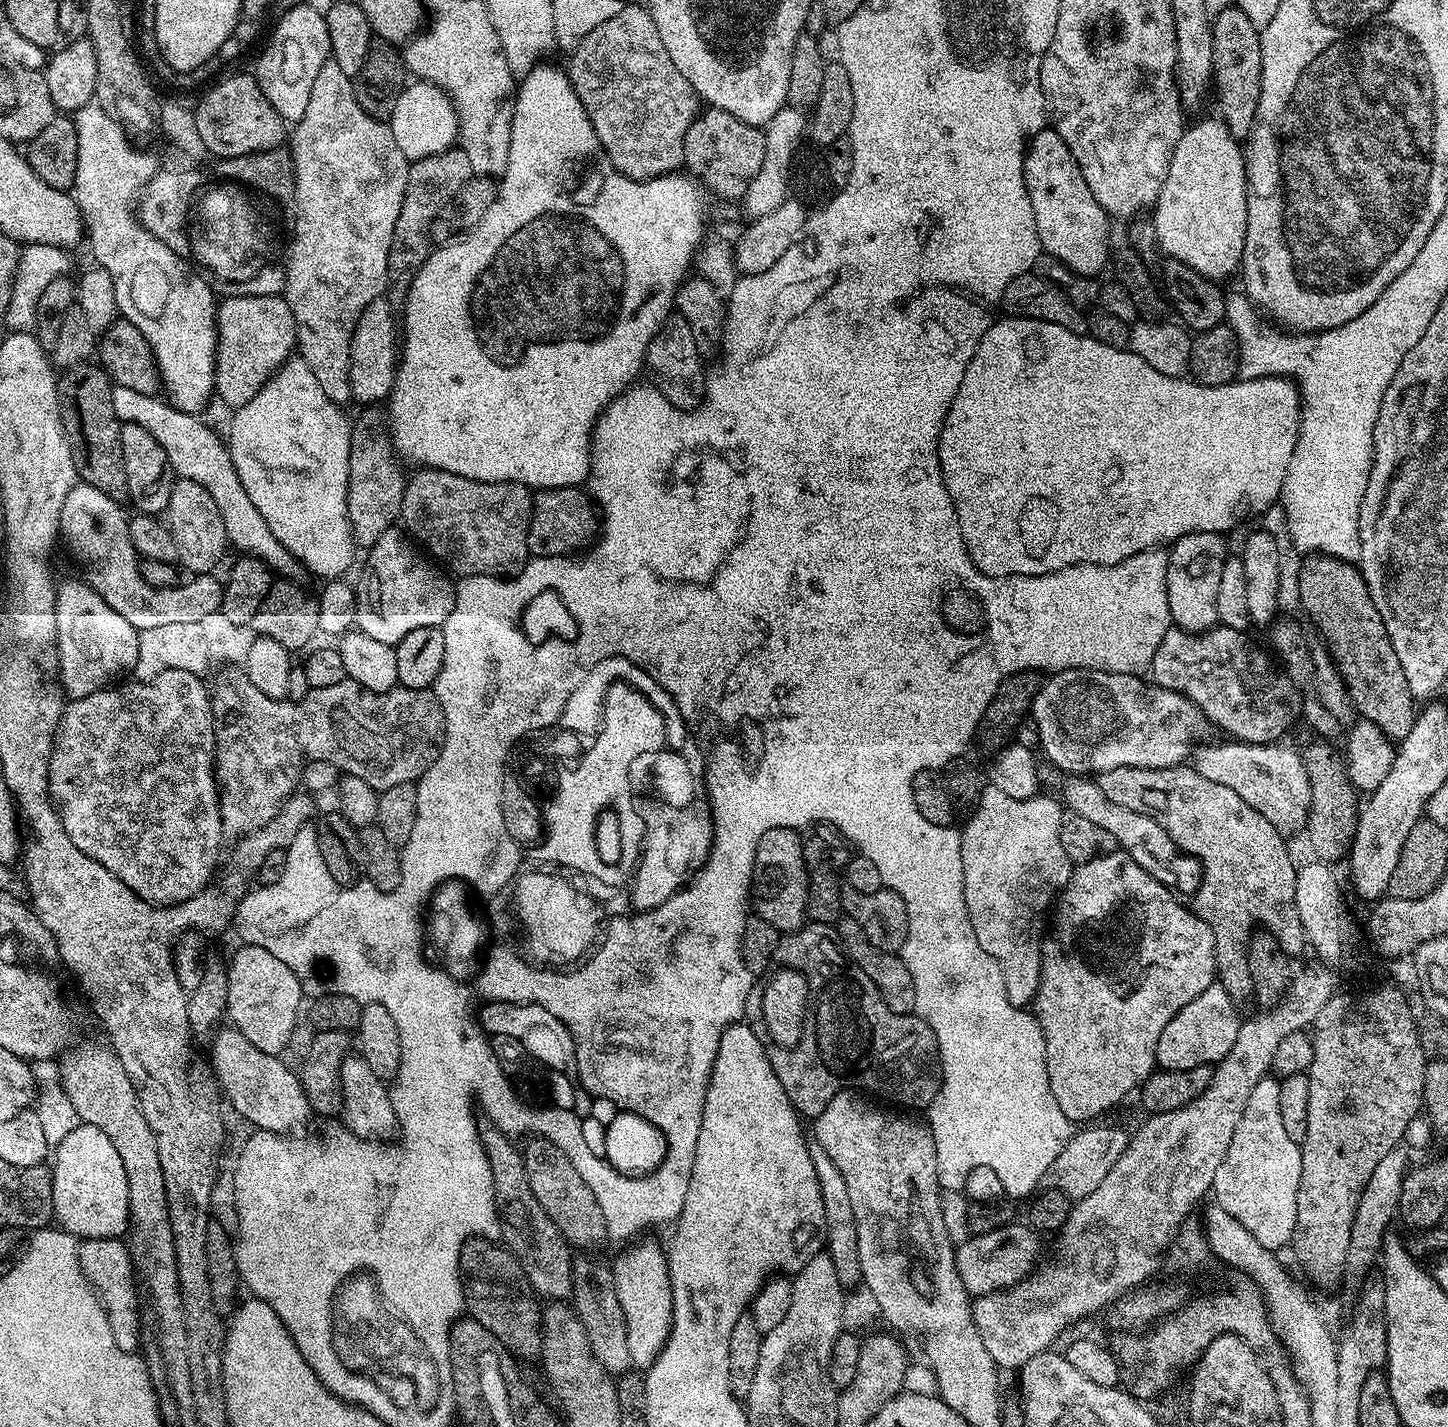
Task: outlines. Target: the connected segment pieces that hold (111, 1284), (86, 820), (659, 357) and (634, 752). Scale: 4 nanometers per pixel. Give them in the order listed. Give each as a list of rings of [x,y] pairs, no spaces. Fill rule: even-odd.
[[[98,1238],[83,1241],[80,1244],[80,1265],[89,1286],[96,1294],[96,1299],[104,1307],[110,1330],[114,1330],[114,1342],[118,1342],[122,1350],[136,1352],[141,1347],[140,1300],[136,1297],[138,1280],[134,1275],[129,1245],[123,1239]]]
[[[164,670],[162,674],[158,674],[153,680],[136,680],[135,682],[131,682],[132,684],[120,682],[115,686],[98,690],[94,694],[86,694],[86,698],[72,700],[65,707],[64,715],[60,717],[60,726],[52,748],[52,757],[48,760],[48,794],[51,796],[53,804],[56,805],[56,811],[60,814],[60,821],[66,830],[66,834],[70,834],[70,842],[74,842],[74,846],[78,846],[78,850],[82,850],[82,854],[94,858],[94,862],[102,862],[102,866],[106,866],[106,870],[110,870],[110,874],[122,878],[122,882],[126,882],[126,886],[130,886],[130,890],[134,890],[134,894],[138,894],[143,900],[149,900],[151,904],[159,904],[161,906],[181,904],[190,898],[194,898],[197,894],[204,891],[205,888],[209,887],[211,880],[208,879],[215,874],[216,863],[220,860],[220,847],[226,843],[222,818],[220,817],[220,790],[216,779],[216,769],[214,767],[214,757],[218,747],[216,743],[216,721],[212,715],[210,688],[209,685],[204,685],[204,682],[201,677],[190,674],[188,670]]]
[[[679,314],[669,316],[660,327],[660,333],[650,342],[646,357],[647,371],[652,371],[651,379],[660,393],[676,408],[691,410],[700,407],[704,401],[706,387],[706,371],[704,372],[705,357],[700,355],[694,342],[694,333],[690,330],[690,322]]]
[[[618,683],[610,686],[604,703],[604,717],[596,737],[600,744],[584,756],[584,764],[572,772],[572,776],[564,776],[560,780],[560,792],[556,792],[556,800],[552,800],[552,808],[548,808],[548,844],[544,844],[544,856],[548,860],[564,860],[564,864],[576,864],[576,868],[584,868],[584,872],[596,872],[600,880],[624,880],[624,872],[628,872],[628,864],[632,864],[632,856],[636,856],[636,840],[640,840],[640,820],[636,816],[625,815],[620,821],[624,831],[624,864],[620,868],[604,868],[600,860],[596,860],[596,848],[592,848],[592,820],[596,820],[599,812],[608,809],[608,800],[616,800],[616,812],[627,814],[632,809],[628,804],[628,791],[622,787],[626,782],[624,772],[628,772],[628,760],[632,756],[640,756],[640,752],[652,752],[662,738],[670,735],[670,728],[664,725],[664,716],[648,701],[649,697],[638,688]],[[608,752],[612,752],[612,768],[608,768]]]

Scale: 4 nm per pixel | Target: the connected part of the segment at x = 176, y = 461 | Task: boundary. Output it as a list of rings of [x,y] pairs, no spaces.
[[[115,386],[112,390],[114,414],[118,414],[121,424],[137,424],[146,426],[154,438],[158,438],[158,446],[166,450],[166,458],[170,462],[173,473],[179,479],[190,479],[198,482],[210,492],[218,511],[222,514],[223,525],[228,535],[228,543],[237,553],[258,558],[268,565],[273,573],[284,578],[292,578],[297,574],[298,561],[295,556],[282,547],[266,526],[266,518],[258,514],[258,506],[250,502],[250,494],[242,486],[242,478],[238,478],[238,470],[234,470],[234,462],[228,453],[228,446],[223,435],[220,436],[208,424],[200,421],[199,415],[190,412],[179,412],[177,408],[165,402],[160,396],[137,394],[126,386]]]

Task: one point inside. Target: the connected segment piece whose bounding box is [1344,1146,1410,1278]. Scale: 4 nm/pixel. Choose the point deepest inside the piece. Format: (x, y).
(1380, 1203)

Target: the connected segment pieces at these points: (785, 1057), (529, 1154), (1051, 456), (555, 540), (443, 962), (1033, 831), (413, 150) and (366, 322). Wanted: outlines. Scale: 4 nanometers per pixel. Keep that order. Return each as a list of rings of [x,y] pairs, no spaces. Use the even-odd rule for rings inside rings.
[[[808,922],[799,932],[785,935],[776,948],[775,963],[781,964],[784,968],[778,969],[779,967],[777,967],[771,973],[771,976],[773,975],[772,980],[760,978],[753,983],[748,995],[746,1022],[752,1027],[754,1034],[758,1034],[758,1038],[768,1049],[770,1066],[774,1066],[774,1074],[778,1074],[778,1082],[782,1082],[782,1090],[786,1090],[790,1102],[801,1117],[814,1118],[818,1114],[822,1114],[822,1110],[826,1110],[826,1105],[830,1103],[830,1098],[834,1098],[836,1092],[845,1090],[863,1090],[865,1093],[877,1092],[880,1096],[889,1096],[896,1104],[905,1104],[908,1108],[921,1108],[921,1110],[927,1109],[934,1102],[941,1083],[939,1046],[934,1030],[930,1030],[928,1023],[921,1020],[919,1016],[915,1014],[903,1016],[886,1006],[886,1002],[880,997],[880,992],[874,986],[874,982],[870,982],[870,978],[866,978],[864,971],[845,956],[833,925]]]
[[[543,1138],[529,1139],[523,1151],[526,1154],[526,1173],[530,1190],[534,1192],[534,1198],[538,1198],[542,1210],[546,1210],[554,1226],[560,1228],[565,1241],[577,1249],[578,1247],[596,1248],[603,1240],[607,1241],[609,1234],[606,1218],[602,1214],[602,1206],[598,1206],[598,1198],[594,1198],[590,1186],[582,1182],[582,1174],[574,1170],[574,1162],[570,1162],[570,1158],[566,1158],[566,1154],[558,1150],[558,1146]],[[563,1203],[572,1203],[572,1224],[566,1224],[560,1217],[560,1211],[564,1208]]]
[[[1025,316],[997,319],[982,334],[974,358],[962,374],[962,386],[954,394],[954,402],[940,431],[938,458],[944,485],[954,502],[958,526],[966,542],[966,550],[978,571],[985,576],[1041,576],[1057,572],[1070,564],[1117,564],[1139,552],[1171,545],[1178,538],[1195,532],[1228,534],[1247,516],[1260,516],[1280,499],[1286,466],[1294,454],[1300,433],[1300,390],[1282,376],[1257,380],[1241,380],[1230,384],[1198,384],[1191,378],[1158,374],[1150,362],[1142,362],[1128,348],[1106,346],[1090,334],[1066,330],[1054,322],[1042,322]]]
[[[579,487],[542,488],[533,495],[532,517],[528,531],[528,550],[533,557],[566,556],[591,545],[597,539],[597,505],[587,491],[580,491],[584,490]]]
[[[443,880],[426,905],[427,943],[431,951],[432,948],[436,951],[435,959],[439,967],[462,981],[467,981],[468,976],[475,977],[481,971],[486,941],[490,936],[485,917],[483,920],[478,913],[472,912],[472,900],[468,897],[468,892],[470,893],[469,885],[463,880]]]
[[[988,786],[969,815],[972,817],[969,818],[968,825],[960,832],[964,901],[970,922],[976,929],[976,937],[986,954],[990,954],[998,962],[1002,978],[1006,982],[1006,998],[1010,998],[1014,1007],[1027,1009],[1035,1001],[1036,991],[1040,988],[1046,925],[1054,908],[1054,901],[1068,885],[1074,871],[1072,860],[1066,858],[1066,850],[1062,850],[1060,827],[1065,815],[1059,799],[1051,800],[1045,794],[1039,794],[1022,801]]]
[[[423,78],[412,83],[402,90],[390,121],[394,142],[398,142],[398,150],[409,162],[442,154],[457,143],[460,135],[459,118],[448,93]]]
[[[387,299],[375,300],[352,335],[352,400],[360,406],[376,406],[391,397],[398,367],[398,316],[394,313]]]

